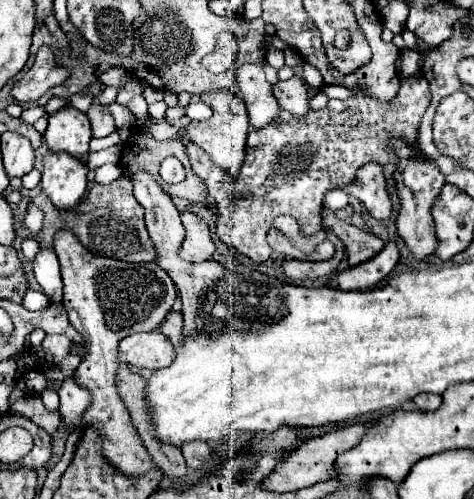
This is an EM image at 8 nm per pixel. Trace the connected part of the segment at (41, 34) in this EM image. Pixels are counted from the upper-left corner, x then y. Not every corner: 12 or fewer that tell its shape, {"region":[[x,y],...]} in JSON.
{"region":[[46,25],[36,26],[30,57],[22,70],[33,66],[42,45],[56,43]]}

